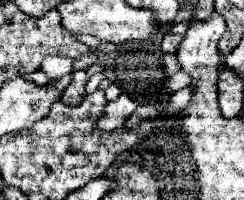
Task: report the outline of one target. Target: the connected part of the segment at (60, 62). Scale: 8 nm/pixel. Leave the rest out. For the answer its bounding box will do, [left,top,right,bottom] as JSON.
[41,57,73,81]

